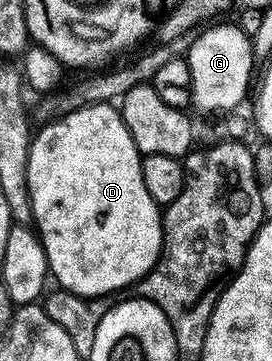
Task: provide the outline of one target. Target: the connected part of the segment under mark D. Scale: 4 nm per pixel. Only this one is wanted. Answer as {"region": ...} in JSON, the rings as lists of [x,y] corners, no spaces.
{"region":[[[111,102],[78,108],[35,132],[28,157],[34,230],[48,258],[51,278],[57,279],[63,290],[85,297],[108,297],[111,291],[139,284],[160,259],[164,246],[162,211],[142,181],[141,158],[130,129]]]}

